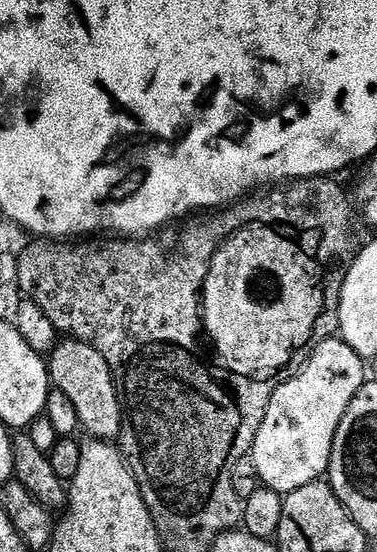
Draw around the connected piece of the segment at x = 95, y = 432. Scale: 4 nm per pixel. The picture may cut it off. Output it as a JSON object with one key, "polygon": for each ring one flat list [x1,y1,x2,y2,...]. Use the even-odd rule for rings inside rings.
{"polygon":[[63,340,49,354,49,373,52,387,68,398,76,412,78,429,84,430,88,439,115,440,120,437,125,422,123,408,119,404,117,383,111,378,111,369,103,363,103,355,87,342]]}

